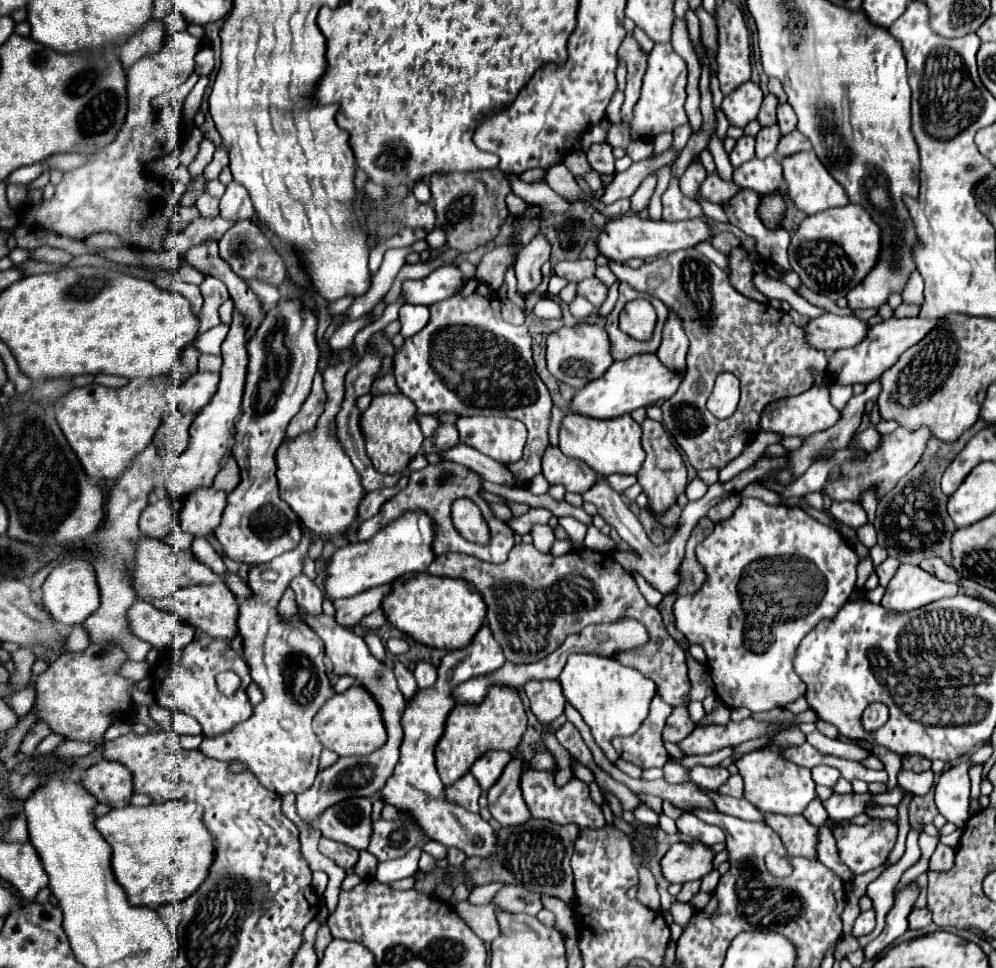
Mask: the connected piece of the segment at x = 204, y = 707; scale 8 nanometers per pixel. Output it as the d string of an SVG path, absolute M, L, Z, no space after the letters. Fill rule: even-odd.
M205 634L195 636L195 640L191 644L187 644L185 648L181 648L175 654L173 664L159 664L157 670L155 670L155 680L153 680L155 702L159 706L169 708L171 712L183 712L183 714L193 716L203 726L205 736L217 736L219 732L233 728L233 724L245 720L245 716L249 716L249 712L253 712L253 706L249 704L247 694L245 694L245 688L251 684L249 668L247 668L243 656L237 654L221 638L211 638ZM225 670L231 670L231 672L239 674L239 678L241 678L241 686L233 696L223 696L217 690L215 676Z

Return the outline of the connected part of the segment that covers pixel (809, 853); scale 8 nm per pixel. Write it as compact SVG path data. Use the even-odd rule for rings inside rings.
M765 812L763 818L765 818L765 824L781 836L789 856L805 856L809 860L815 858L817 828L813 828L801 814L783 816L783 814Z

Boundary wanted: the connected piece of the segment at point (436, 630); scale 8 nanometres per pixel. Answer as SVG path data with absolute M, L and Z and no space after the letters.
M425 572L407 574L393 580L393 592L385 598L383 608L395 628L421 644L441 650L459 650L469 646L481 624L485 624L487 614L487 604L471 582L447 576L431 576Z

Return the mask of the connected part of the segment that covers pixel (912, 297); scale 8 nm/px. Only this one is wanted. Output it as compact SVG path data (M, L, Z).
M911 272L911 278L905 284L903 302L907 304L923 304L923 278L919 272Z

